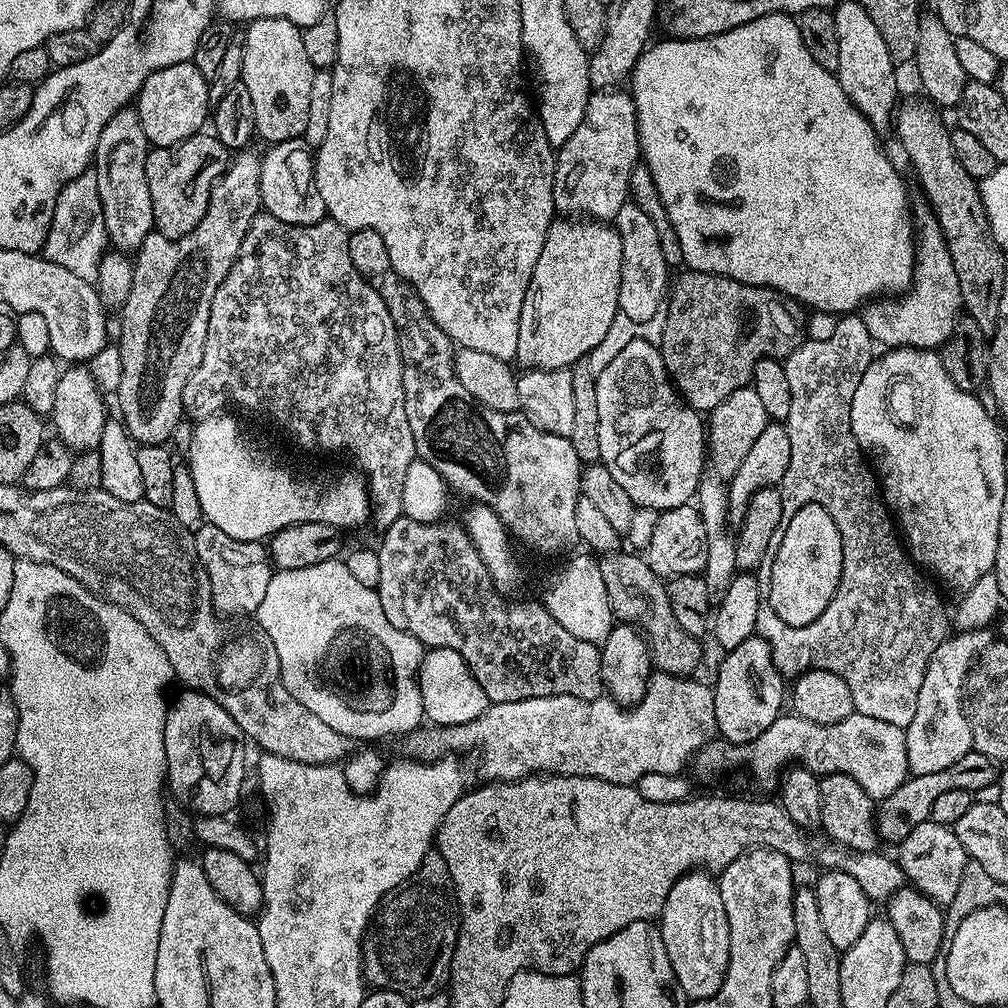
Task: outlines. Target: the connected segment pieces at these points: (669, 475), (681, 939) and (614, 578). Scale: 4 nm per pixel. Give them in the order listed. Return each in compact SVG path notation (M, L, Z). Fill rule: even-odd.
M639 339L630 342L610 361L610 366L606 366L606 370L602 370L602 374L596 377L596 389L598 390L599 463L606 465L610 472L614 474L617 482L622 485L622 490L626 490L626 494L630 494L632 501L639 507L663 510L689 503L695 497L701 476L705 475L706 472L706 424L702 419L701 413L690 407L689 404L684 403L672 381L668 379L668 372L664 369L664 359L659 347L652 344L649 340Z
M702 870L689 872L676 880L658 917L658 927L684 996L689 1001L713 997L721 989L730 954L729 919L719 883Z
M617 550L599 557L602 582L606 584L606 598L610 598L613 617L621 624L632 624L640 629L648 642L653 665L659 671L675 676L691 677L700 664L704 652L700 649L701 641L686 634L682 626L676 624L674 610L670 610L668 585L661 577L650 570L643 555L631 551Z

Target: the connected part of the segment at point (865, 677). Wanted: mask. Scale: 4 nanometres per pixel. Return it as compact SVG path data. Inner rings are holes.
M844 314L837 320L840 321L833 326L832 333L825 340L805 339L783 361L786 378L790 381L790 414L786 421L788 433L790 434L790 466L786 466L784 481L778 487L782 495L786 497L787 503L793 509L798 509L806 503L820 503L822 507L825 507L829 511L830 517L834 520L834 524L837 526L842 540L842 554L844 557L842 558L840 584L837 586L837 592L834 594L831 602L826 606L826 610L822 611L822 614L818 615L818 618L815 618L809 625L804 626L790 626L786 622L782 622L781 618L778 618L777 614L774 614L774 610L771 609L770 602L767 600L767 589L761 587L758 590L760 601L758 602L756 635L761 636L770 646L772 661L774 662L774 666L778 666L781 676L795 678L801 676L804 672L809 672L811 668L830 670L843 678L846 686L850 686L850 698L854 698L854 706L857 712L866 714L870 718L882 718L882 722L890 722L890 726L898 726L905 729L910 726L910 722L914 722L914 710L918 707L918 690L922 690L922 678L926 674L926 666L930 662L934 650L938 650L940 643L948 639L950 635L950 629L948 629L948 624L950 628L950 612L944 609L944 600L940 597L939 592L941 589L917 567L912 557L908 555L905 545L898 535L898 528L894 523L894 517L888 511L888 506L884 502L878 477L870 467L864 453L860 451L858 442L854 438L854 430L850 426L850 402L854 398L854 390L858 390L858 382L862 382L862 374L866 374L870 362L874 359L874 351L872 352L874 341L870 338L870 330L866 330L863 319L856 314Z

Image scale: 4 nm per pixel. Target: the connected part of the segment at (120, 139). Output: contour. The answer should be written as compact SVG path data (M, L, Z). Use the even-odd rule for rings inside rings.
M135 107L118 110L98 137L94 167L98 174L98 198L102 198L102 218L113 249L135 253L145 238L154 231L154 206L150 202L150 186L146 182L146 158L150 145L142 130Z

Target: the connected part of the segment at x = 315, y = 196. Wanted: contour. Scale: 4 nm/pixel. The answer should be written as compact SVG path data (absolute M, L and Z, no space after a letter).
M301 138L278 142L267 150L268 153L260 156L260 203L263 211L269 216L278 218L278 222L294 226L314 226L325 219L326 202L322 202L322 194L318 194L314 149Z

